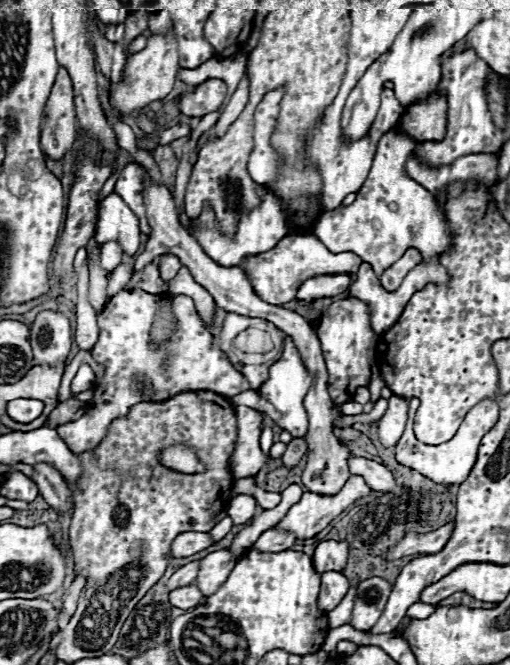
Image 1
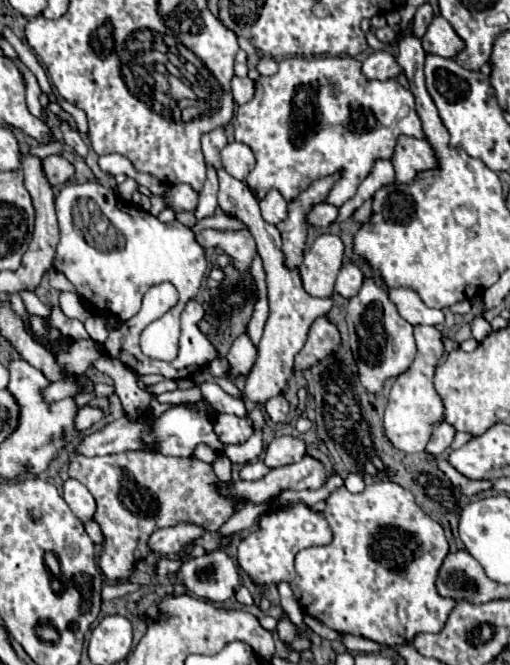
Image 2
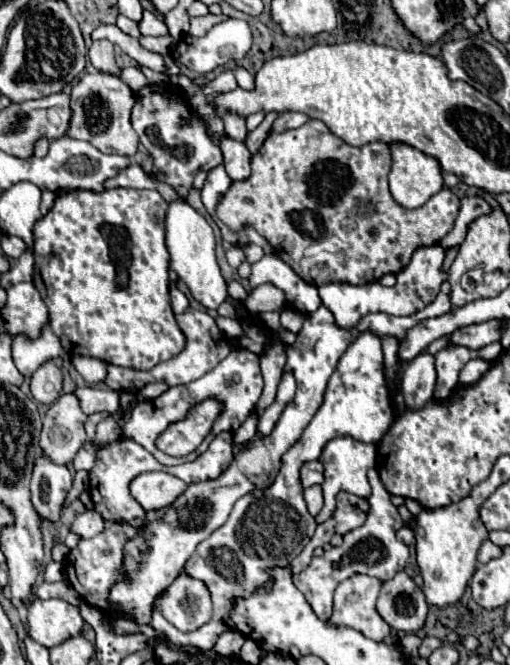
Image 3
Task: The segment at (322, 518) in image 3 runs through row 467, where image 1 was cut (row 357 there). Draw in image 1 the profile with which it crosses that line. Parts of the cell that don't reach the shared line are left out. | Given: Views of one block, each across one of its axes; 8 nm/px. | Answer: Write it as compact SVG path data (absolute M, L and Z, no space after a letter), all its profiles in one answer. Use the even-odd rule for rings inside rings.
M344 298L332 302L320 318L318 324L318 338L322 346L322 356L326 360L326 368L330 374L328 392L332 402L344 404L352 400L356 388L368 386L370 380L370 366L372 366L372 348L378 334L370 326L370 306L358 298Z

